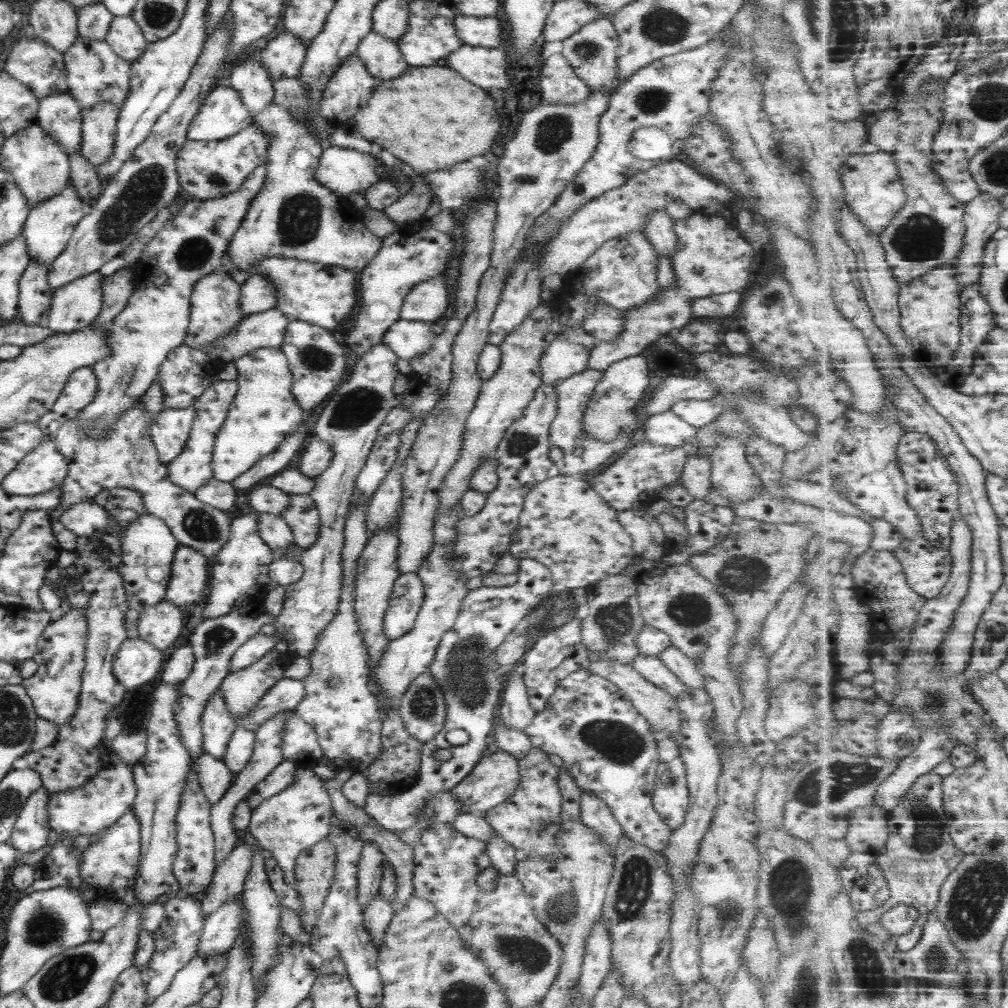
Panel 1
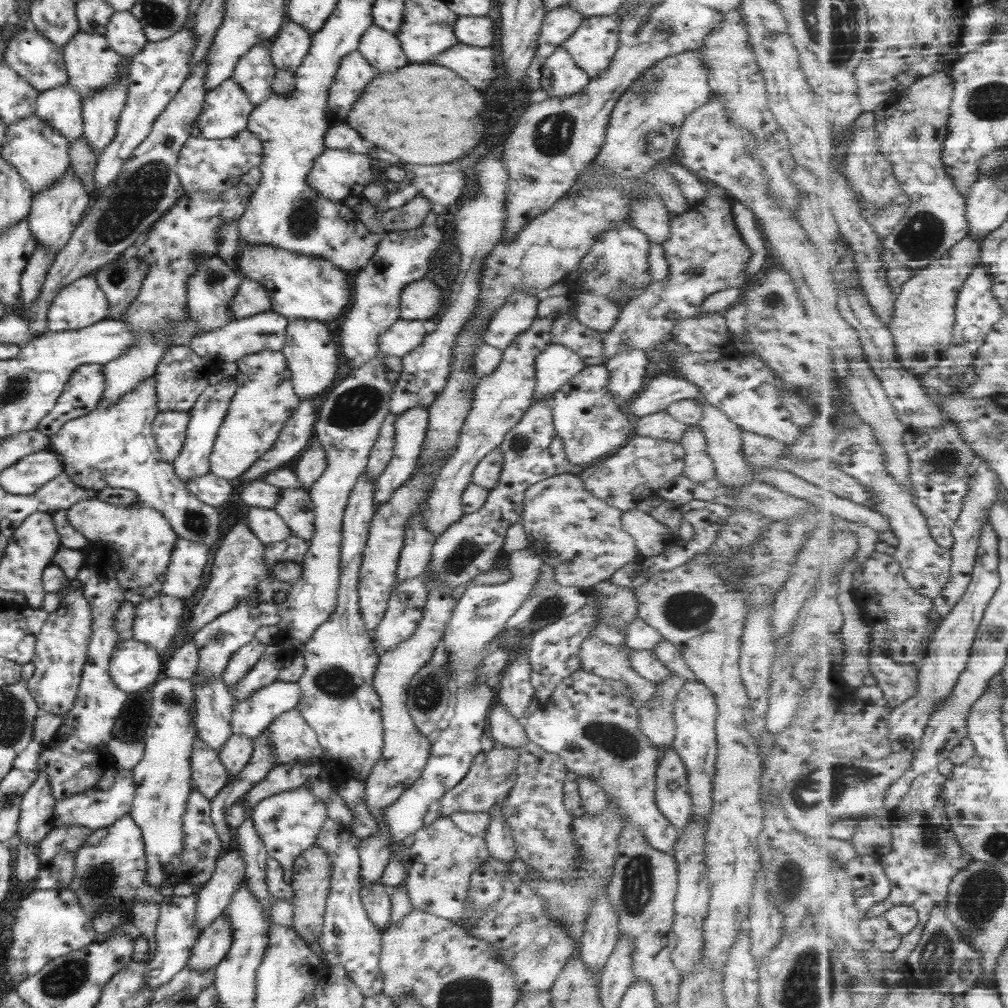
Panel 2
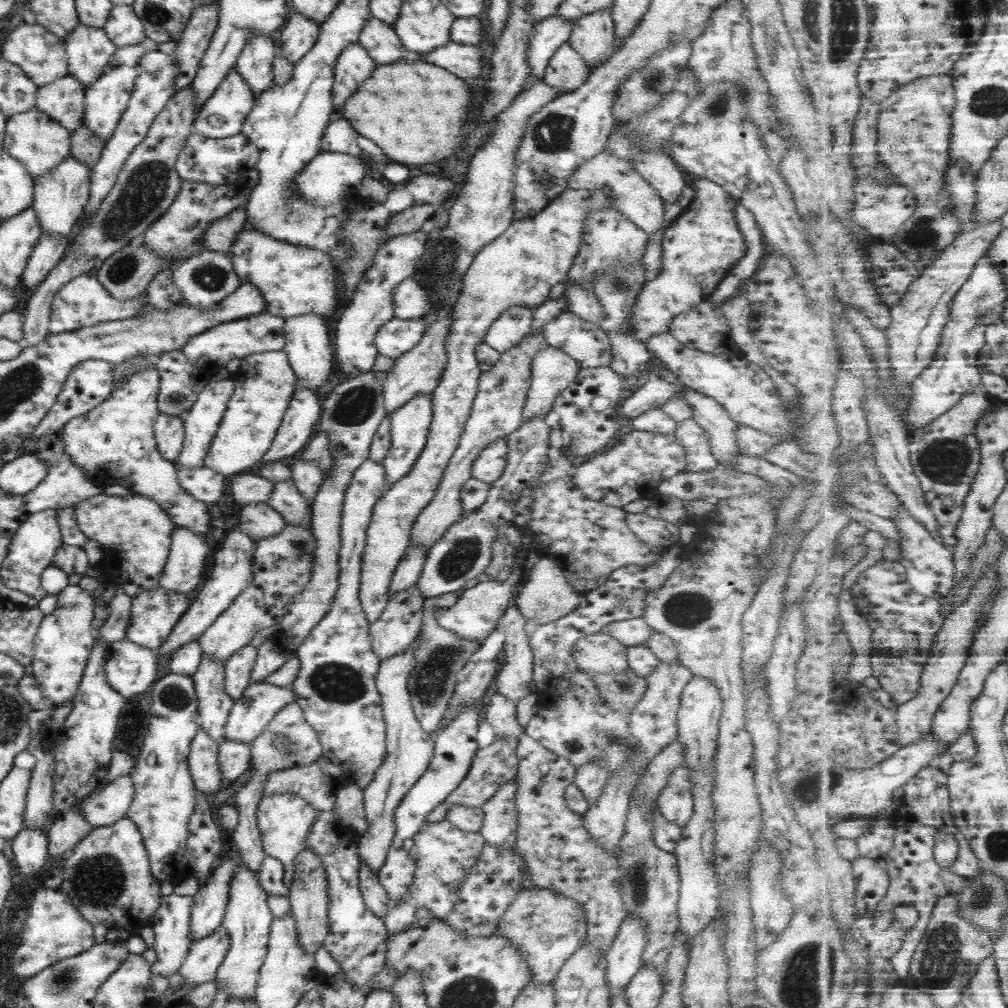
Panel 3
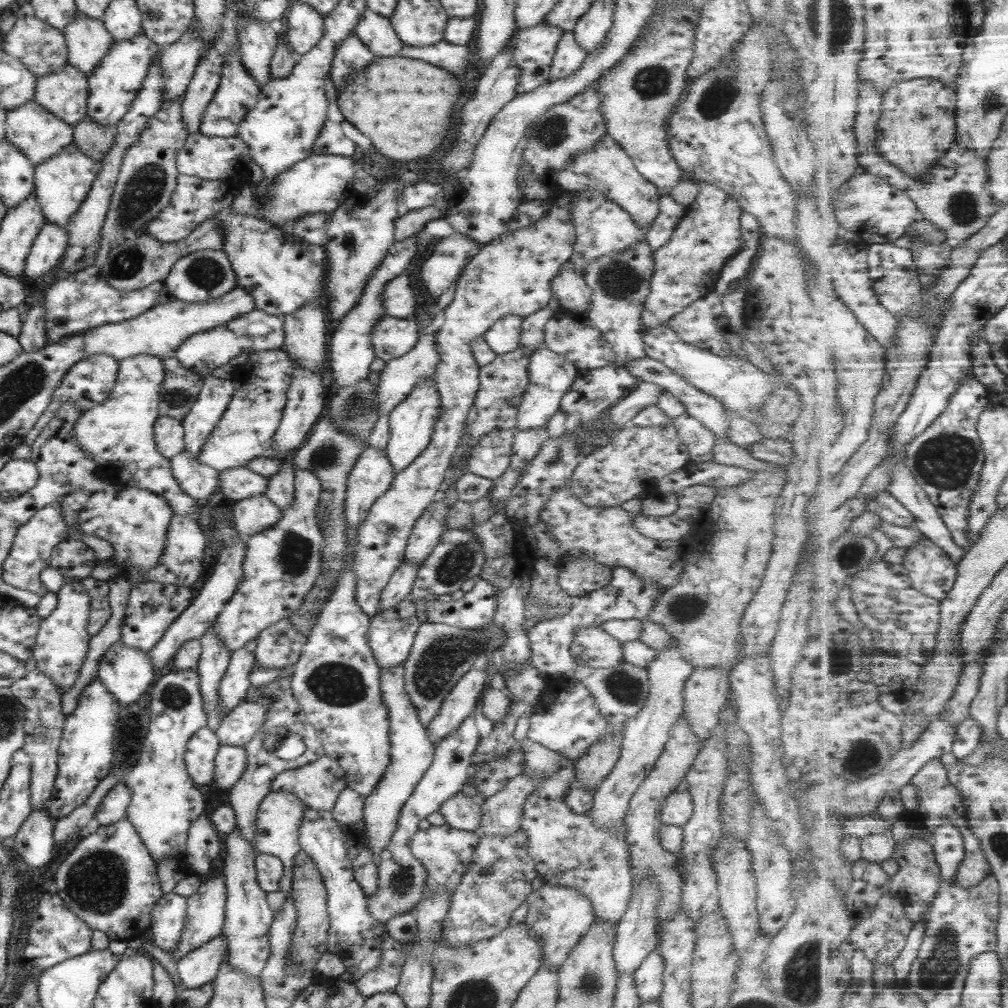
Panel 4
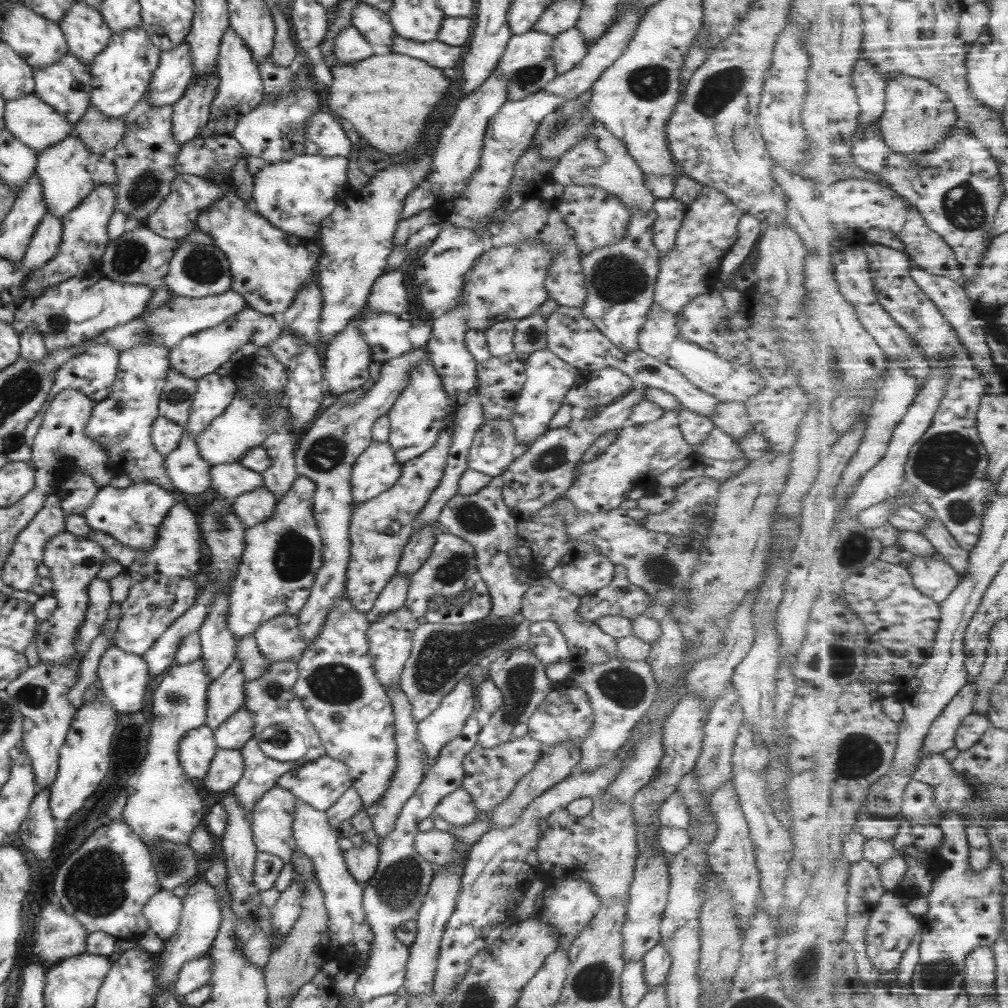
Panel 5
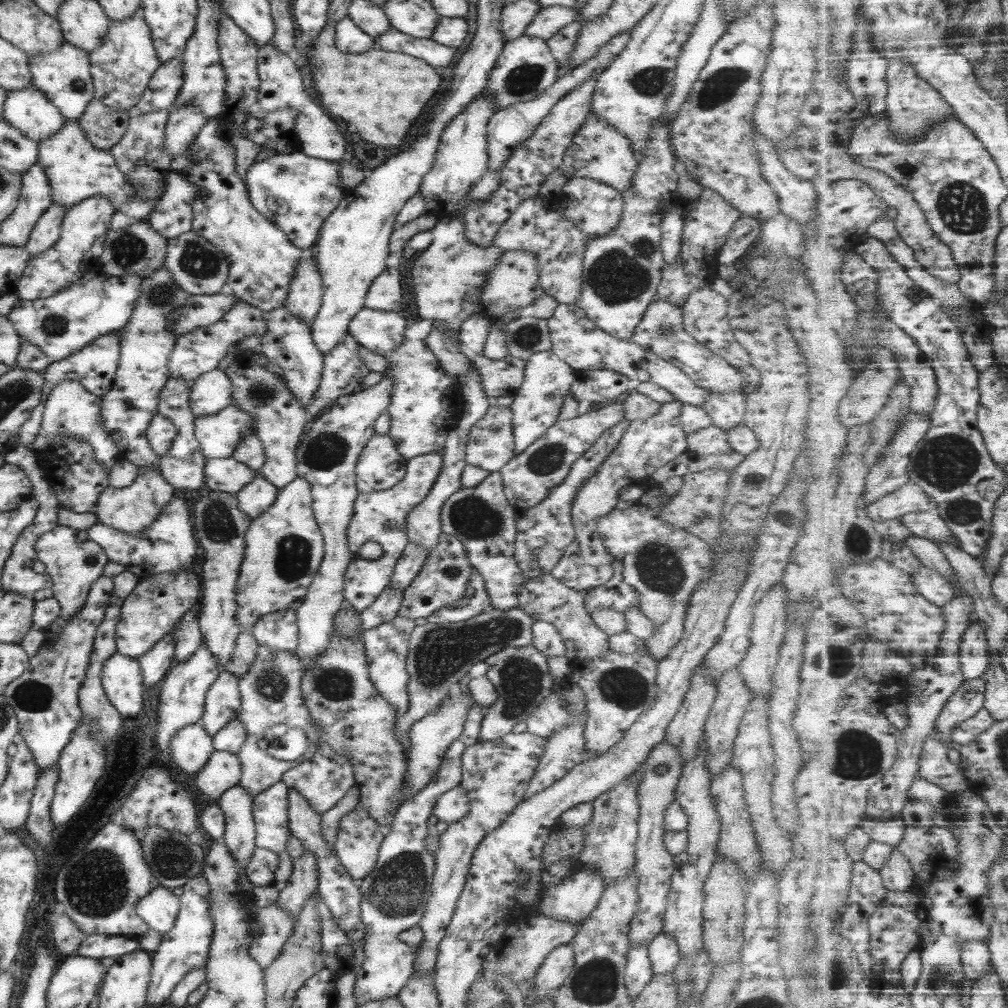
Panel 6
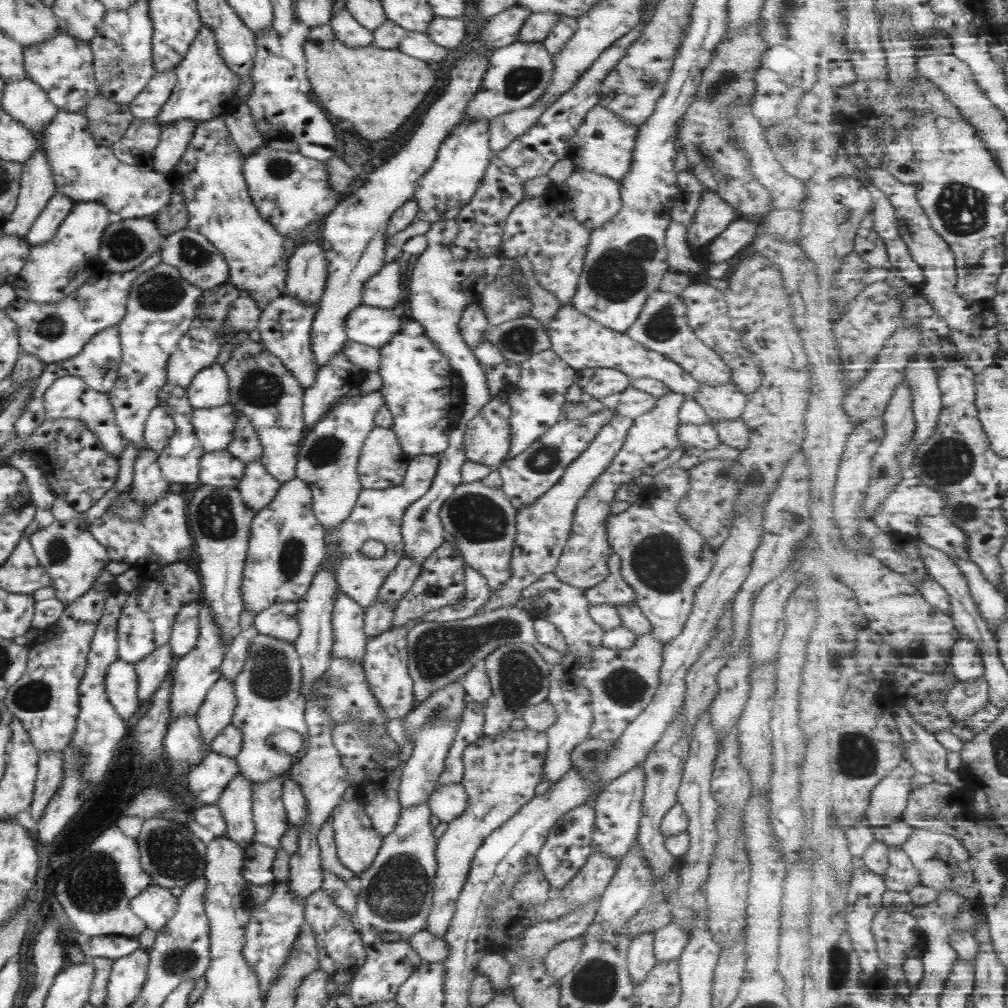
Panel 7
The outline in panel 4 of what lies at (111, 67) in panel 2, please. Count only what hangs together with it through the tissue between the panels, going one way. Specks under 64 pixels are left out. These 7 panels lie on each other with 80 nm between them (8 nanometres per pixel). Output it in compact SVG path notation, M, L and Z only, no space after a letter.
M77 13L62 30L67 50L66 64L89 76L112 45L112 37L100 20Z

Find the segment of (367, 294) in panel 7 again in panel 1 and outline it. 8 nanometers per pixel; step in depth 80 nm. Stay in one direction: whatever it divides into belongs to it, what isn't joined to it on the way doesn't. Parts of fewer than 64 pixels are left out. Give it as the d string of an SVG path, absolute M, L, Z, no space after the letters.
M437 277L415 284L401 302L399 319L429 324L440 319L449 306L446 280Z

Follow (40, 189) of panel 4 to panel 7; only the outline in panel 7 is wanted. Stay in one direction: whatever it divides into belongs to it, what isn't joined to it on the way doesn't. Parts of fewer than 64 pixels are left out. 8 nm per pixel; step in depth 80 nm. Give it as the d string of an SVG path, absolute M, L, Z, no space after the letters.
M57 110L53 120L42 130L40 146L48 160L56 192L70 198L75 203L98 202L109 212L119 214L121 218L151 218L163 208L169 200L171 186L166 175L159 174L142 166L121 164L110 147L99 147L87 129L86 116L78 112Z

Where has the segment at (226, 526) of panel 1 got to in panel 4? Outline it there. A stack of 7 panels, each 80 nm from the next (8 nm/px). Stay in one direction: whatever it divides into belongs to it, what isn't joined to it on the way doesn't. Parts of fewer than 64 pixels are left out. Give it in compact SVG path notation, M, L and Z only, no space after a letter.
M137 355L118 362L116 379L103 402L86 410L73 426L74 442L90 454L97 471L109 484L142 488L160 496L175 514L196 519L195 500L189 498L171 474L169 459L158 453L153 440L153 424L158 418L158 398L164 379L163 358Z

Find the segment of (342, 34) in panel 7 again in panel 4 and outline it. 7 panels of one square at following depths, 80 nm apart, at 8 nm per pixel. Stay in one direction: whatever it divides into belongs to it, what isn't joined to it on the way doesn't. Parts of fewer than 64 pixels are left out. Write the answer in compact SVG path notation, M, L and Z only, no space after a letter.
M353 32L346 36L335 49L328 70L329 80L335 91L341 91L345 87L352 72L365 68L374 59L373 53L361 44Z

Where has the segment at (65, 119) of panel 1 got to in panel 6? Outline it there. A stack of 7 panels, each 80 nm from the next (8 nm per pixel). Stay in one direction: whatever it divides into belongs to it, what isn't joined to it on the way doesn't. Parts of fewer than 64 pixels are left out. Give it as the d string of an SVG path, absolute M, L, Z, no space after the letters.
M63 41L57 50L47 54L36 54L27 58L29 72L32 78L30 83L35 86L45 98L59 111L63 118L79 118L85 110L85 106L93 99L93 83L89 72L88 54L80 48L75 48L72 44Z

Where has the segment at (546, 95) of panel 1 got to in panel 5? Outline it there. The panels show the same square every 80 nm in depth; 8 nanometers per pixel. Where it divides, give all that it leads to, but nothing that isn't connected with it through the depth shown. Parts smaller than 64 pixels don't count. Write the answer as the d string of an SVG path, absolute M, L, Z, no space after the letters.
M575 27L556 34L552 42L555 74L571 70L585 56L586 47L581 33Z

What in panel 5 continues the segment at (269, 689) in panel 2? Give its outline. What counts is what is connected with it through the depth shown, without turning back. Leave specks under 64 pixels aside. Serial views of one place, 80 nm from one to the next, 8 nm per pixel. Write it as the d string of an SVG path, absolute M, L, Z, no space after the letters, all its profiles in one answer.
M241 706L212 731L217 747L238 750L252 735L250 712Z

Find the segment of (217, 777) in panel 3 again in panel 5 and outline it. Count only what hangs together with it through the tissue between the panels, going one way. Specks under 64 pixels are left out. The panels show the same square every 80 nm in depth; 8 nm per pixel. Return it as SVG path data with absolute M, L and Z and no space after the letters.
M201 725L185 732L177 743L177 760L187 778L203 779L216 751L213 731Z

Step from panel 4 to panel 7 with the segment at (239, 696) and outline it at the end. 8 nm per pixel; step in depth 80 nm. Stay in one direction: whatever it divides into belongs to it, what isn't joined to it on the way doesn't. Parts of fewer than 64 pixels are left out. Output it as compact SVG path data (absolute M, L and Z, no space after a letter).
M219 677L209 687L203 702L194 714L203 741L204 756L211 752L211 740L230 724L235 705L232 681Z

